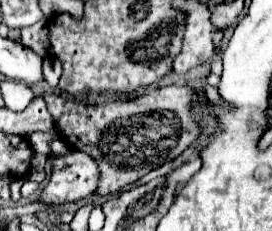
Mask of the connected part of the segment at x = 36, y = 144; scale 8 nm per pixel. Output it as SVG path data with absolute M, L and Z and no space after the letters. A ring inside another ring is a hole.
M49 130L49 132L35 132L31 134L31 142L33 142L33 150L35 152L41 152L41 154L47 154L49 152L49 138L59 138L55 130Z

